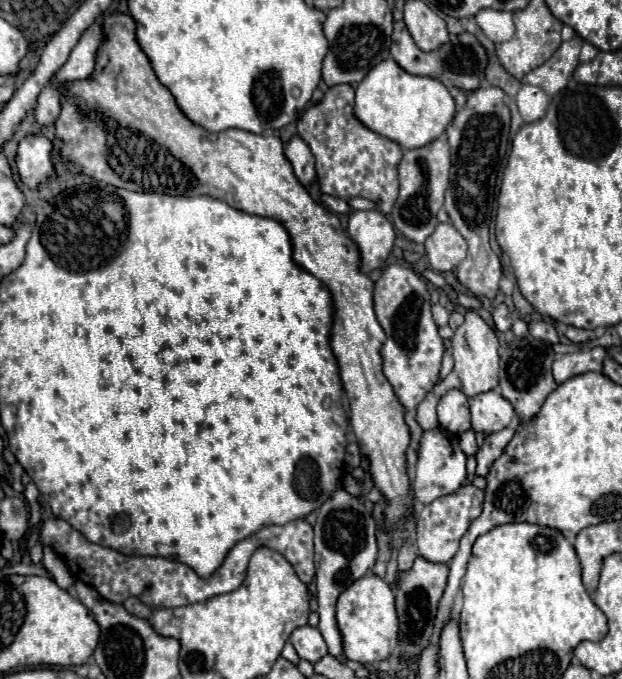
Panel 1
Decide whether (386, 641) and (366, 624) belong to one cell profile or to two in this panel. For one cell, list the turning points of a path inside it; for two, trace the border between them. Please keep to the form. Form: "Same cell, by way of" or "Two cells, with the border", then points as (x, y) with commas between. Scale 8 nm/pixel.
Same cell, by way of (382, 642)

